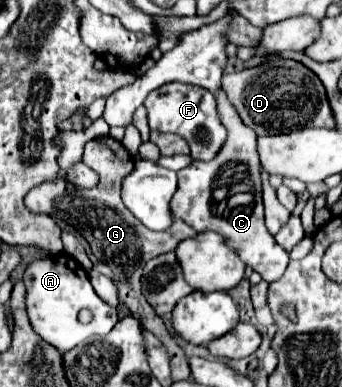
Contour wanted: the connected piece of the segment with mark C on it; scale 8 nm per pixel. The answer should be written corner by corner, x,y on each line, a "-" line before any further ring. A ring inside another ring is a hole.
219,93
219,97
215,99
217,99
219,119
227,129
227,139
211,161
193,161
189,167
177,173
179,187
171,199
171,209
175,217
183,219
197,233
215,231
221,237
225,237
225,243
237,251
241,261
245,261
247,267
257,271
263,277
263,281
271,283
283,275
289,263
289,253
285,253
277,245
277,241
263,223
261,165
257,155
257,135
241,121
233,105
225,99
225,93
-
219,187
229,189
227,199
221,203
213,201
213,191

